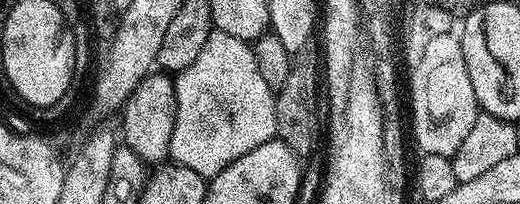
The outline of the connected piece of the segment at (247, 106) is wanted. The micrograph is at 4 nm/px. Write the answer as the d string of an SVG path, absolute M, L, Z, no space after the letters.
M213 31L198 59L179 70L175 82L176 118L168 148L175 164L211 179L234 159L242 159L254 147L276 137L276 93L258 75L249 42Z

